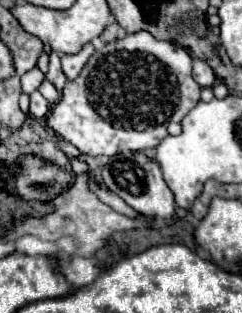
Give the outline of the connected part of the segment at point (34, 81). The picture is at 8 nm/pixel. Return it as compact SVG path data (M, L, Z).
M33 68L33 70L29 70L27 74L25 74L25 78L21 78L21 84L23 84L23 92L25 94L31 94L31 92L35 92L41 84L43 84L43 80L45 80L45 74L39 70L39 68Z

